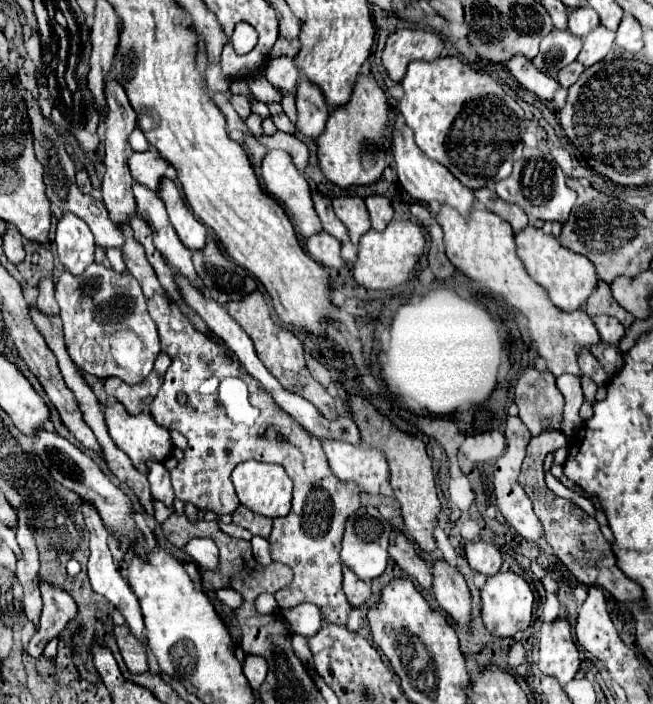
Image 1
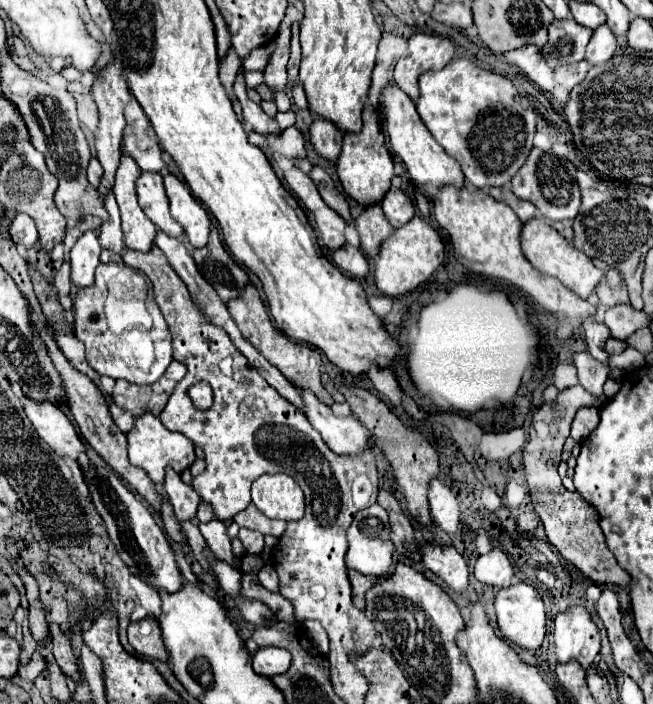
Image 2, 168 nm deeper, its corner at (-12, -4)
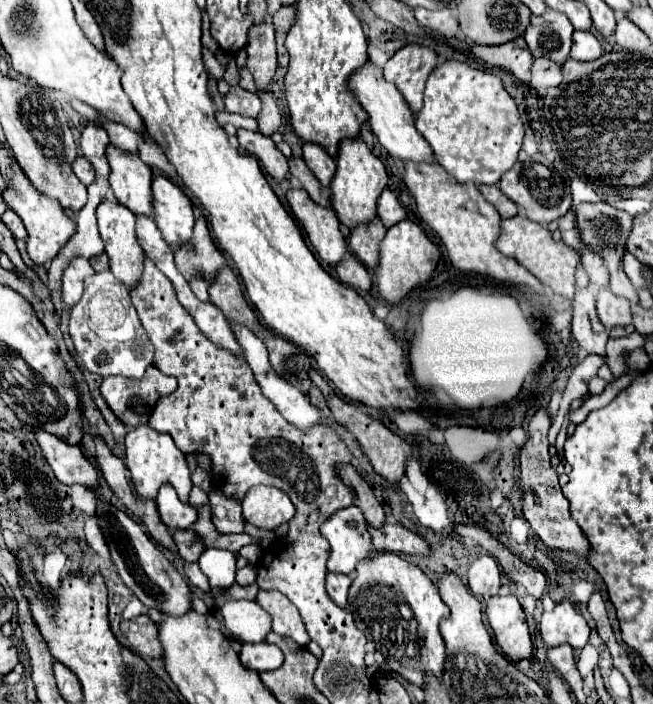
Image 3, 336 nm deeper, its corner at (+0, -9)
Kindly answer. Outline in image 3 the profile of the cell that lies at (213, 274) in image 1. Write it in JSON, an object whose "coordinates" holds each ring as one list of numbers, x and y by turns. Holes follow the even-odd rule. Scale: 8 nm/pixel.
{"coordinates":[[206,217,196,219,192,241,176,247,174,261,194,295,200,301,208,301,208,287,212,285,218,269,226,265,226,259,210,235]]}

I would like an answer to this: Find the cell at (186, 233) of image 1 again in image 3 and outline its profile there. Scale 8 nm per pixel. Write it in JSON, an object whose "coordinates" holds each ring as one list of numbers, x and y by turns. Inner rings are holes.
{"coordinates":[[158,175,152,181,154,223,170,247,178,247,192,237,194,213,190,199,168,177]]}

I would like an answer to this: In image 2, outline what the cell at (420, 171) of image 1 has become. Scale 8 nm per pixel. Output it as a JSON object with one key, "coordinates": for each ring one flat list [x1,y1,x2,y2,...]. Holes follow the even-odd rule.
{"coordinates":[[390,84,382,92,382,102,384,102,384,110,386,110,386,132,390,138,390,146,392,146,394,154,406,164,406,170,408,170,410,178,414,180,414,184,418,184,418,186,432,184,436,188,442,188,442,186,464,188,464,174,460,172,460,166,456,164,456,160,452,156,448,156,444,152,444,148,428,132,428,128,424,126,424,122,420,120,420,116,416,112,414,102,396,84]]}

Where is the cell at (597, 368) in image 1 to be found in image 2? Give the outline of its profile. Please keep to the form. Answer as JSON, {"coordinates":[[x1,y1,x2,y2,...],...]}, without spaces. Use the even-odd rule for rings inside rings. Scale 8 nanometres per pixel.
{"coordinates":[[586,320,584,322,584,330,586,330,586,344,588,344,590,356,608,366,610,354,604,350,604,344,610,338,610,332,608,332,606,324,596,322,596,320]]}

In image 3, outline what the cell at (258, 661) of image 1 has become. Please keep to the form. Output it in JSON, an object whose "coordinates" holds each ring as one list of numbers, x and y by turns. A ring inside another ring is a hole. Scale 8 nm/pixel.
{"coordinates":[[244,643,240,651,240,661,248,669,256,669,258,673,262,673,278,669,284,663,284,655,280,647,270,643]]}

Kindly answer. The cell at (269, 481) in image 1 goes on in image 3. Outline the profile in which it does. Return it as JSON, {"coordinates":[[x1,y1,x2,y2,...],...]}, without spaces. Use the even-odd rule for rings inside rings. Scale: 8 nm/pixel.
{"coordinates":[[256,485,242,499,242,515,248,523,274,531,278,525,288,523,294,517,294,505,284,491]]}

